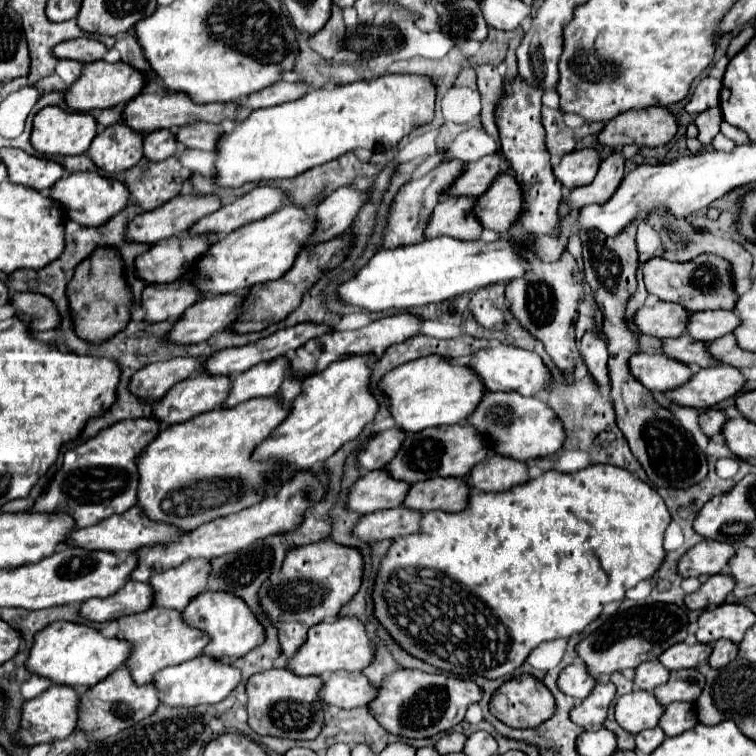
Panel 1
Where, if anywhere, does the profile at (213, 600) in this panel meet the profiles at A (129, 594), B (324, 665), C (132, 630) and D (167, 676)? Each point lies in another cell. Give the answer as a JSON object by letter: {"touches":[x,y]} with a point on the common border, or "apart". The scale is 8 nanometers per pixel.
{"A":"apart","B":"apart","C":{"touches":[198,628]},"D":{"touches":[218,658]}}

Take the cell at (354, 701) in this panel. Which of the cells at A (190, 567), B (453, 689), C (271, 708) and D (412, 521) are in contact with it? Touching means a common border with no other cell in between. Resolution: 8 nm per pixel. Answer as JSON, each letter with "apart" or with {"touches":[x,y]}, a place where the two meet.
{"A":"apart","B":{"touches":[374,697]},"C":{"touches":[321,696]},"D":"apart"}

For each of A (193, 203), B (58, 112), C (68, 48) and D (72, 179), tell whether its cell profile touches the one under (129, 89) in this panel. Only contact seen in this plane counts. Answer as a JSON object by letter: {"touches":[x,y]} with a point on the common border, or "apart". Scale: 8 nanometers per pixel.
{"A":"apart","B":{"touches":[77,110]},"C":{"touches":[93,61]},"D":"apart"}

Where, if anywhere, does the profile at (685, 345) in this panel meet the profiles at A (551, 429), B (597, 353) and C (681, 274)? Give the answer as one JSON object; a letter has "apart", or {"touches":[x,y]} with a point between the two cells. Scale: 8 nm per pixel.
{"A":"apart","B":"apart","C":"apart"}

